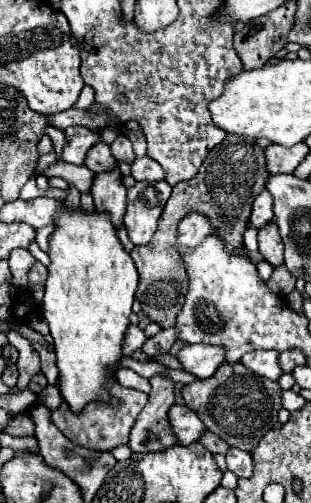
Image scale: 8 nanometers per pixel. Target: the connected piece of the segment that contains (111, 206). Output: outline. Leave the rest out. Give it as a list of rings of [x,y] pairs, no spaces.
[[[119,169],[111,173],[99,173],[93,181],[93,201],[97,213],[109,213],[115,229],[123,225],[125,205],[127,205],[127,189],[121,185]]]

